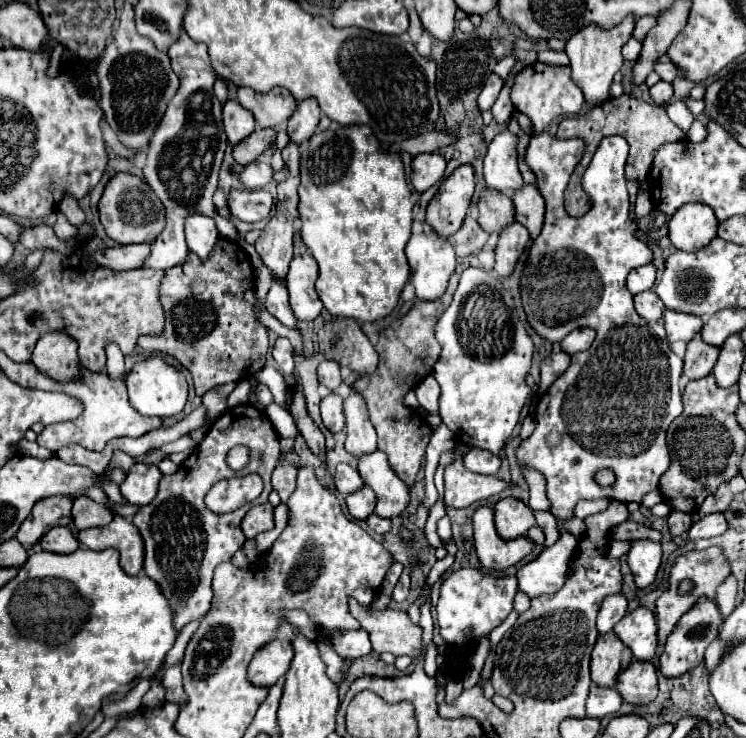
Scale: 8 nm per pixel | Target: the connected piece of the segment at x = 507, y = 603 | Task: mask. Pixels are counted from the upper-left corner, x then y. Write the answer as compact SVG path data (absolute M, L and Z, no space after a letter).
M461 568L451 572L441 584L441 594L437 602L439 630L445 642L451 646L451 650L457 646L469 644L469 640L465 640L465 634L463 634L465 628L473 628L473 640L479 640L481 636L497 628L513 610L513 598L517 594L515 586L517 586L515 576L495 578L475 568Z

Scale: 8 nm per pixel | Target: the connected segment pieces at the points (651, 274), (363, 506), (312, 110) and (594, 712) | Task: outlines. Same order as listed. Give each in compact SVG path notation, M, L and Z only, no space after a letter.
M653 264L635 268L627 276L627 288L629 288L631 294L639 294L639 292L645 292L645 290L651 290L653 284L655 284L655 266Z
M363 486L363 490L357 490L357 494L349 494L345 500L347 500L351 516L357 520L365 520L367 514L373 514L375 502L377 502L377 498L369 490L369 486Z
M313 98L303 100L299 104L299 110L295 110L295 114L287 122L287 134L289 134L291 142L301 144L301 142L309 140L319 124L319 118L321 118L321 110L319 110L317 102Z
M593 684L587 698L587 716L601 720L609 714L617 714L621 704L623 700L615 688L599 688Z

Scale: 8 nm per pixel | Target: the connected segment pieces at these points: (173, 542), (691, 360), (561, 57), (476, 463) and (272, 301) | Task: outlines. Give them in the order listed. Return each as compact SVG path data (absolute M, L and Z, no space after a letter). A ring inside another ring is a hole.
M239 404L235 408L229 408L225 410L207 430L205 438L197 444L197 448L191 452L191 456L179 466L179 470L171 476L163 476L161 478L161 486L159 486L159 492L157 496L151 500L151 504L147 506L141 506L139 512L135 514L133 518L133 524L137 526L141 538L143 538L143 546L145 546L145 572L149 578L153 578L155 582L159 582L161 590L167 594L173 610L175 610L175 628L181 630L187 622L191 620L199 620L207 614L207 610L211 608L211 598L213 598L213 592L211 592L211 580L213 580L213 570L215 566L219 566L221 562L227 562L231 560L231 556L241 548L241 544L245 542L243 538L243 532L241 532L241 520L245 516L245 512L249 508L253 508L255 504L259 502L267 502L267 496L269 496L271 490L271 472L275 470L277 462L279 462L279 434L275 432L273 424L269 422L267 414L257 410L253 404ZM237 444L245 444L251 448L251 462L247 464L247 468L235 472L227 466L225 458L227 458L227 452L237 446ZM247 474L259 474L263 478L263 492L259 498L255 498L253 502L247 502L245 506L241 506L239 510L233 510L233 512L227 512L227 514L215 514L211 510L207 510L205 506L205 494L209 492L209 488L219 482L219 480L229 480L233 476L247 476Z
M695 336L689 344L687 344L687 352L685 352L685 368L683 374L689 380L699 380L707 374L711 374L715 362L719 356L719 348L715 346L707 346L699 336Z
M545 50L538 52L537 61L553 66L568 66L569 58L564 51Z
M473 448L465 458L463 464L467 470L475 472L475 474L497 474L501 460L499 456L491 454L489 450L481 450L481 448Z
M275 282L275 284L271 286L271 290L269 290L269 294L267 294L265 304L267 304L267 310L269 310L281 324L285 324L287 328L297 330L297 318L295 318L291 306L289 306L289 296L287 296L285 284Z

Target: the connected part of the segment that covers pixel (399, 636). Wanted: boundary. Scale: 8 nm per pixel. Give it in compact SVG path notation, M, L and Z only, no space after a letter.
M349 602L349 610L359 620L361 628L369 632L375 652L391 652L395 656L409 656L413 660L425 654L421 626L413 624L405 612L391 608L371 612L369 608L361 608L357 602Z

